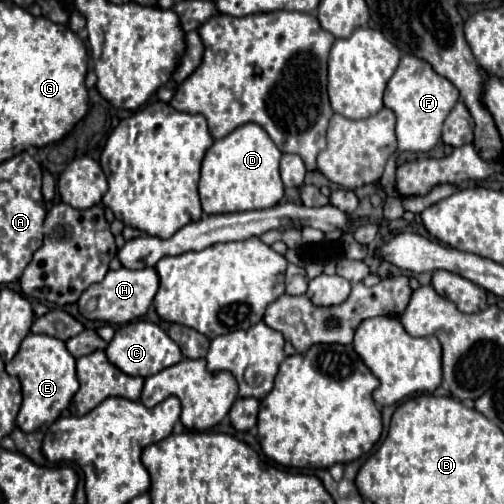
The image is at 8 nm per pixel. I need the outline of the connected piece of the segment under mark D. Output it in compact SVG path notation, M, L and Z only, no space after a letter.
M242 124L228 136L214 140L202 160L200 200L206 214L264 210L276 206L284 196L278 172L282 152L258 124Z

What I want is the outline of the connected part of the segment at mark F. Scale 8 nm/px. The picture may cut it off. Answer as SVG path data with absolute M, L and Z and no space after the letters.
M412 54L402 56L398 70L390 78L384 92L384 106L396 114L396 136L398 136L398 154L400 152L428 152L436 146L442 134L442 124L450 114L452 106L458 102L460 92L456 86L436 74L432 66Z

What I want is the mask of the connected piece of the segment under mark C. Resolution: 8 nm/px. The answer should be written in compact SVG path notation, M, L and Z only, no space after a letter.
M136 320L136 322L122 324L116 330L112 342L108 344L106 356L124 374L142 376L142 378L148 378L148 376L152 376L152 374L168 368L168 366L174 366L184 358L180 348L178 348L178 344L158 324L148 322L148 320Z

